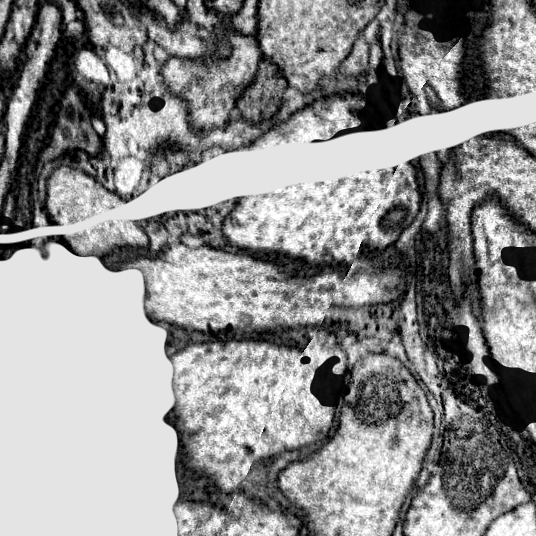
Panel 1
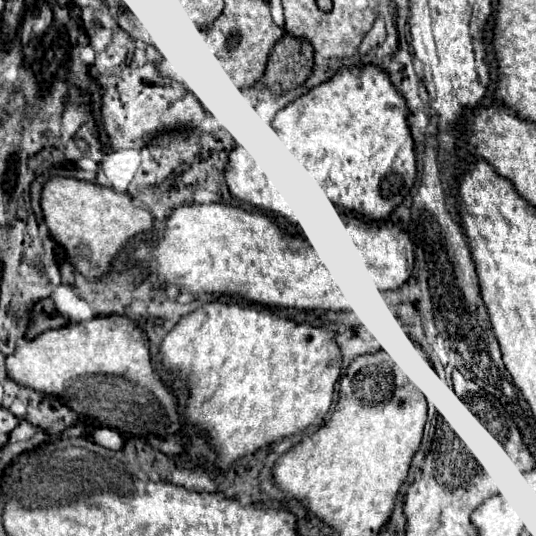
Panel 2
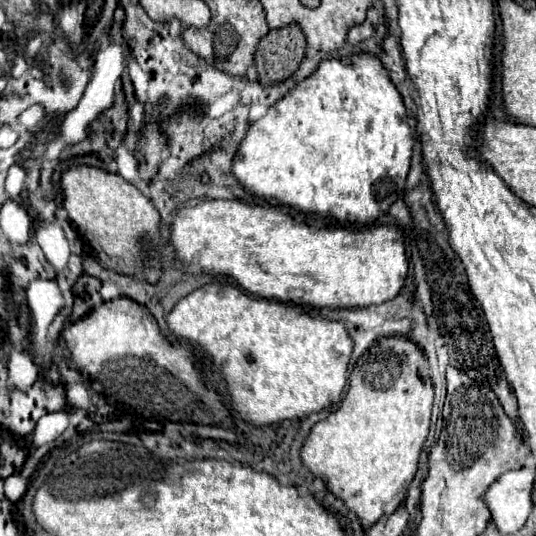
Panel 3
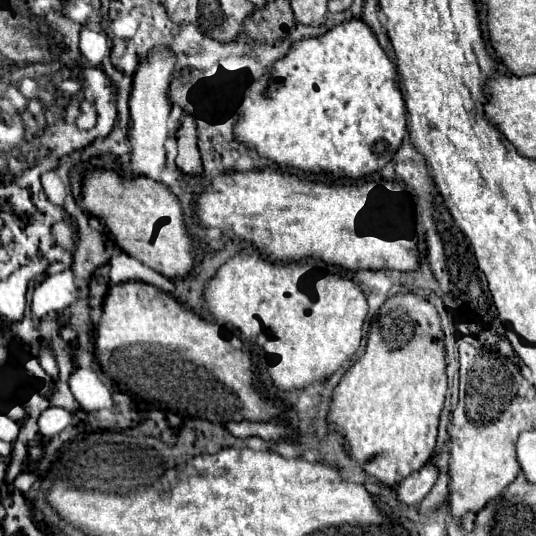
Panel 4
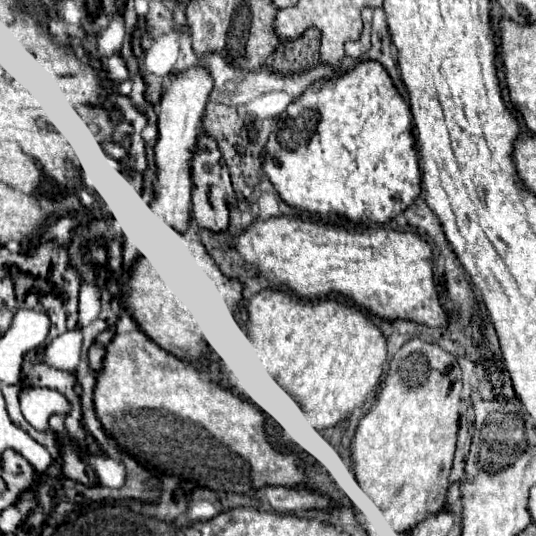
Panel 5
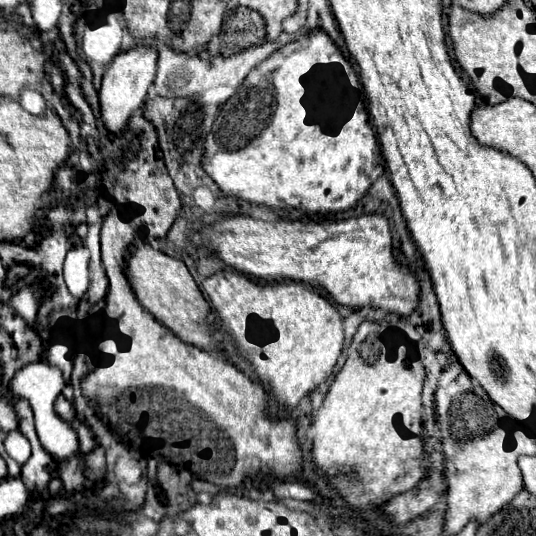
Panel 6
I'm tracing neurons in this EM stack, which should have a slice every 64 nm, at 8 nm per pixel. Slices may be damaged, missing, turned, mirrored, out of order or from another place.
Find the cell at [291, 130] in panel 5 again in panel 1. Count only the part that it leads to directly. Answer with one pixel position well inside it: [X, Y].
[340, 203]

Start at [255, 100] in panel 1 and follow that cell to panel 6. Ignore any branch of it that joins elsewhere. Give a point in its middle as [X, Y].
[244, 28]

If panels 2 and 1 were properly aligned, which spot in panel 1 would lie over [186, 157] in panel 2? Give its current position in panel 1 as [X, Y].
[181, 164]

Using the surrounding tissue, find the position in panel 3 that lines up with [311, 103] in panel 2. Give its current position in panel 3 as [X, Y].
[299, 109]

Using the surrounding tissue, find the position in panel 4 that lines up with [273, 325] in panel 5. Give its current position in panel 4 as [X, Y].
[256, 278]

